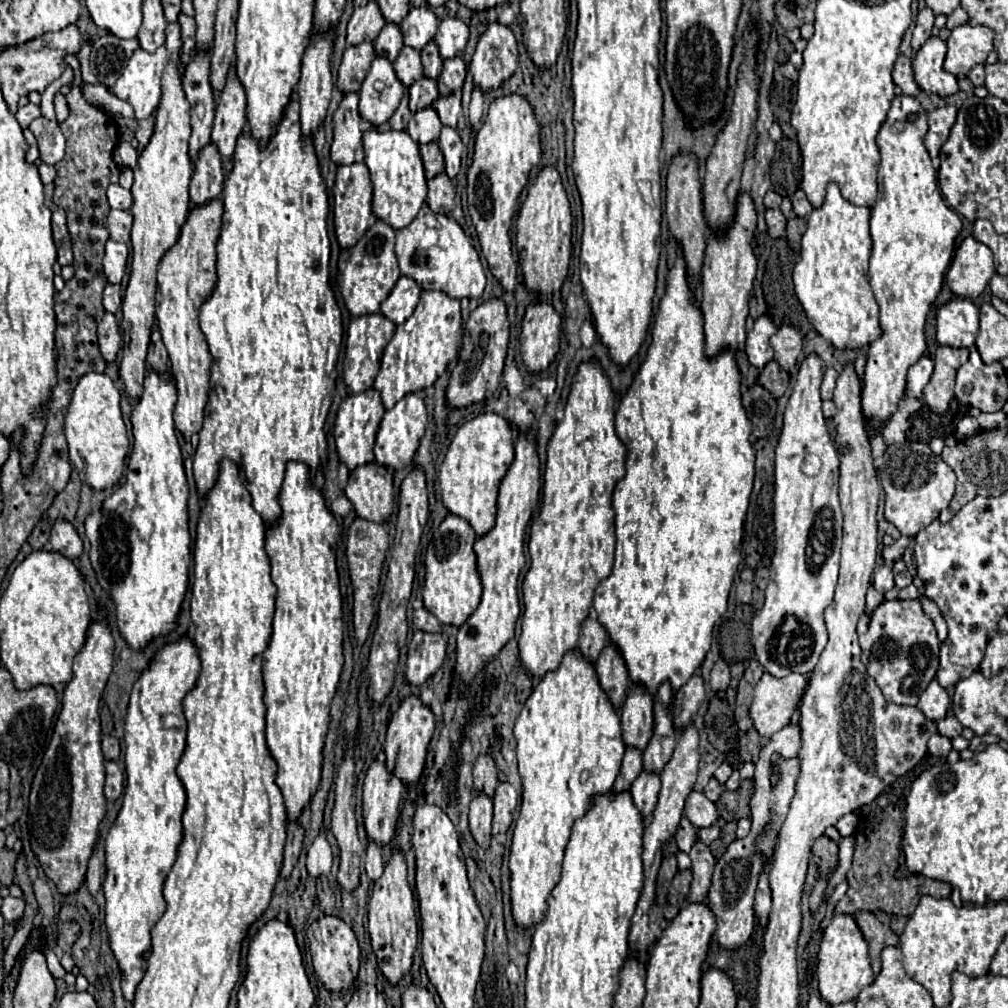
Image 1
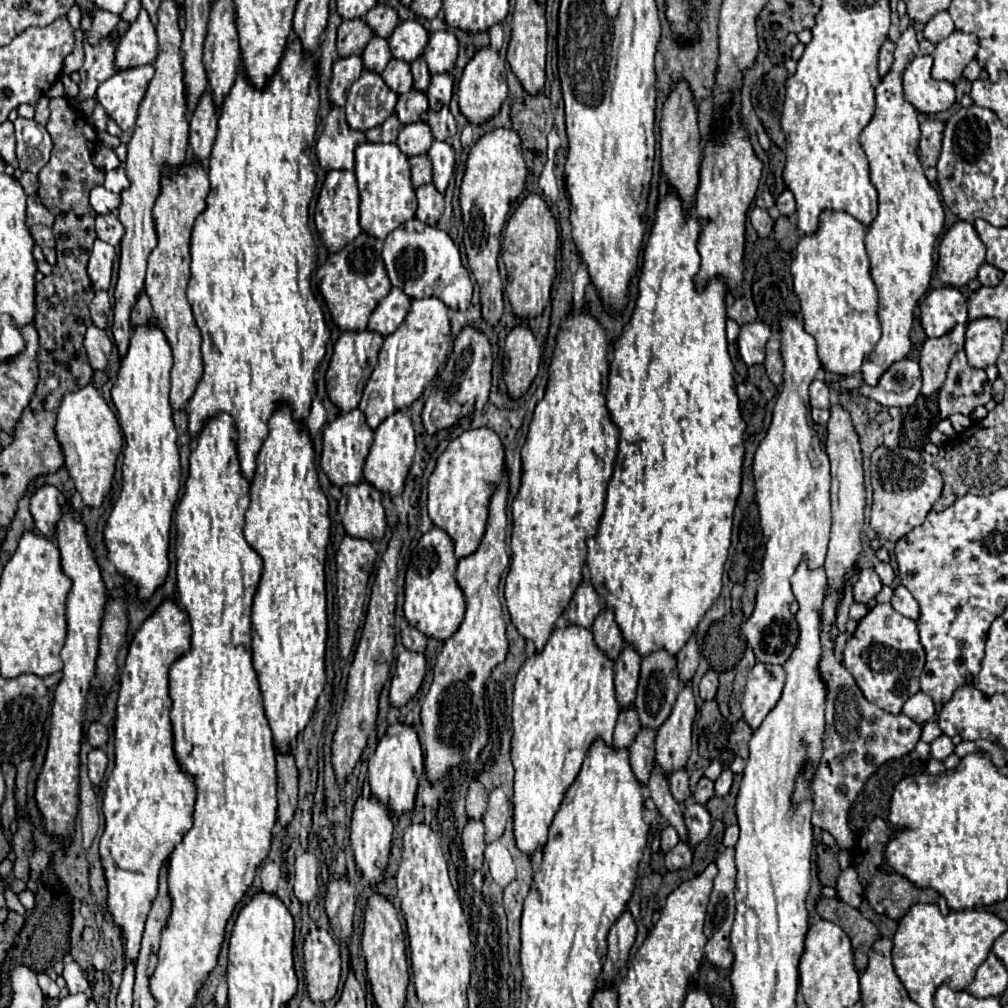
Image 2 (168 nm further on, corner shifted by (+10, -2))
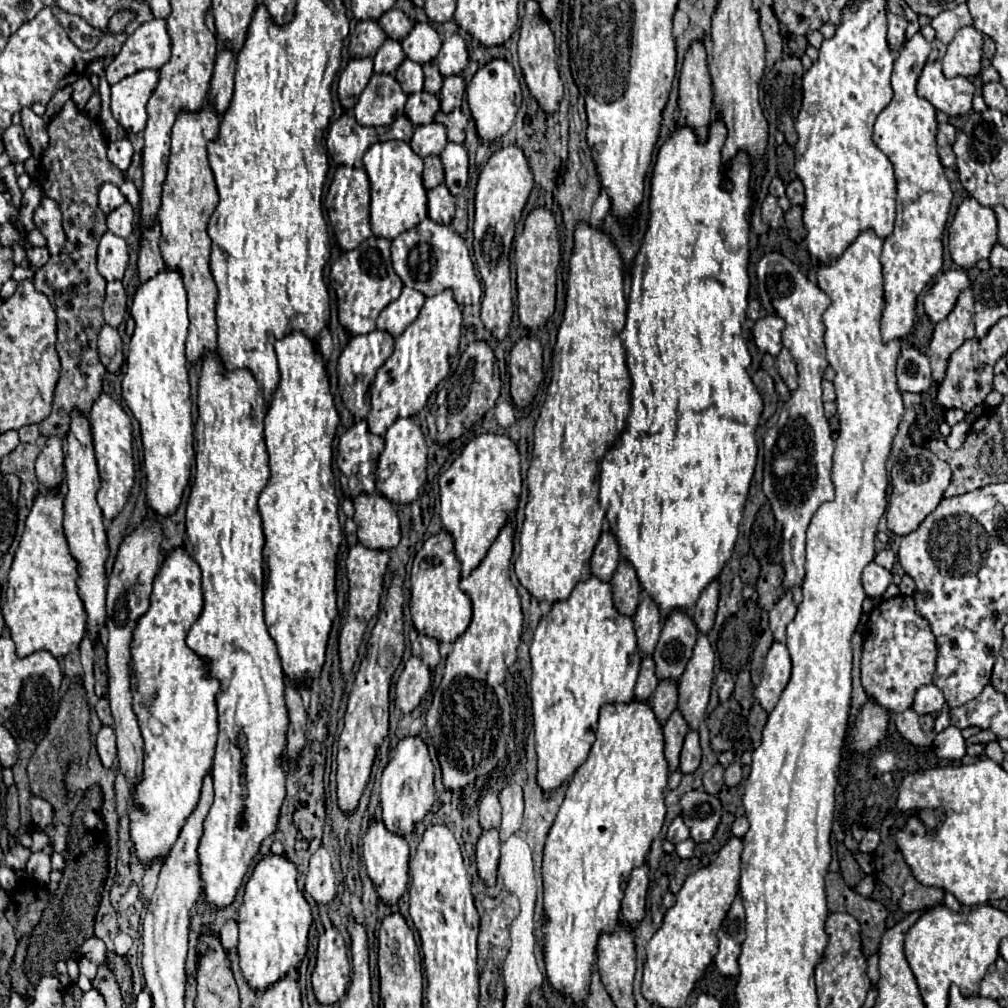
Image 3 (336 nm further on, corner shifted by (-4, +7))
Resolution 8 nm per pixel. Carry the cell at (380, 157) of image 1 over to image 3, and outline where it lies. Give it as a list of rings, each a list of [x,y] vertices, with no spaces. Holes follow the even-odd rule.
[[[377,142],[365,152],[363,164],[371,182],[371,232],[375,236],[393,240],[427,218],[427,196],[421,178],[423,160],[407,142]]]

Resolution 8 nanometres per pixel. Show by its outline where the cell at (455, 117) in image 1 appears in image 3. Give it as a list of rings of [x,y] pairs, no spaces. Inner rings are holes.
[[[453,110],[453,112],[449,112],[449,114],[437,112],[437,114],[435,114],[435,122],[443,124],[443,126],[447,128],[447,138],[449,138],[451,142],[463,144],[463,140],[465,140],[467,118],[461,114],[461,110]]]

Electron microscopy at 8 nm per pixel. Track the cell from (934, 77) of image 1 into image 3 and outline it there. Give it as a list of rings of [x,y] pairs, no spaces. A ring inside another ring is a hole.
[[[927,62],[917,82],[917,94],[947,116],[965,116],[971,110],[973,92],[965,76],[945,78],[939,62]]]

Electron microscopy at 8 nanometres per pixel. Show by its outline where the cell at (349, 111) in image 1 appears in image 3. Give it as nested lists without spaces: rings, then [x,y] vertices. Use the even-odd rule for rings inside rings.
[[[351,114],[335,120],[327,134],[327,150],[335,164],[363,168],[365,150],[377,142],[375,128],[359,126]]]

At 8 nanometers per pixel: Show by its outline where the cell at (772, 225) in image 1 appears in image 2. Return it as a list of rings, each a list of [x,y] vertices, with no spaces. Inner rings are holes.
[[[755,207],[751,211],[751,217],[749,219],[751,219],[751,223],[753,223],[753,227],[755,227],[755,231],[757,231],[759,237],[767,237],[773,231],[773,223],[775,221],[769,217],[769,213],[765,209]]]

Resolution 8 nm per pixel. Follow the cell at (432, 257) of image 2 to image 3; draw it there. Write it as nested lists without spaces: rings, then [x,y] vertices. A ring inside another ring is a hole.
[[[423,220],[417,228],[411,228],[399,234],[391,242],[391,260],[397,276],[403,280],[403,286],[419,290],[423,296],[435,296],[443,290],[451,288],[455,302],[459,306],[477,304],[481,300],[481,284],[475,278],[473,262],[469,258],[469,250],[459,234],[455,234],[449,226],[437,224],[433,220]]]

